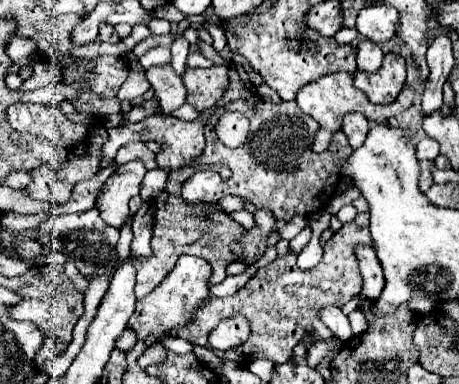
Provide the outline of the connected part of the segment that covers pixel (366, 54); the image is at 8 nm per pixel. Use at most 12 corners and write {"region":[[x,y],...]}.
{"region":[[358,43],[358,69],[374,73],[380,67],[380,45]]}

